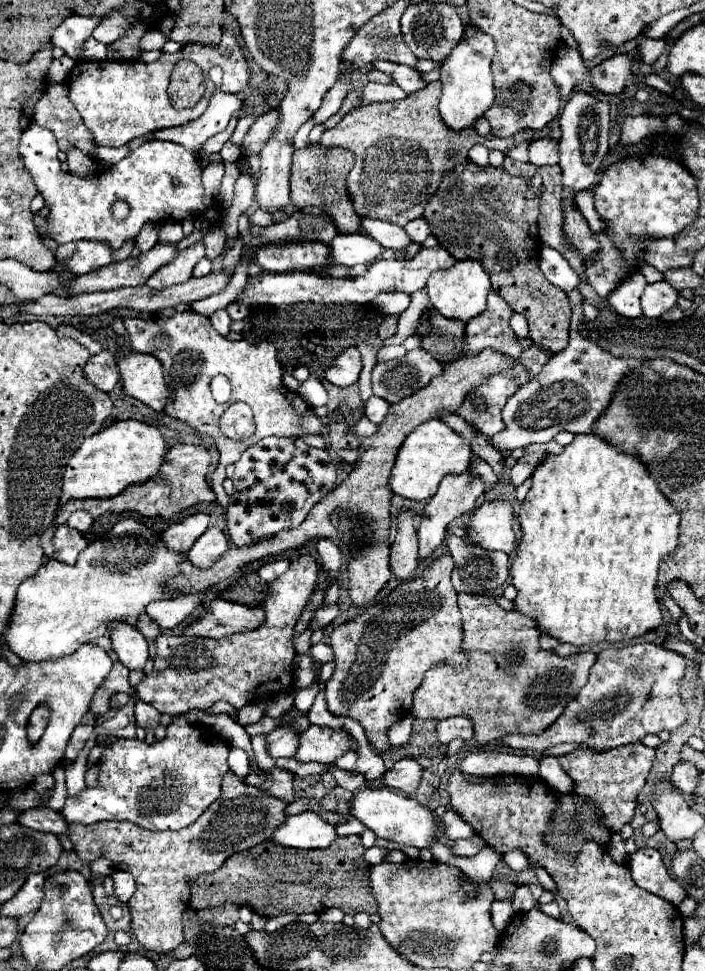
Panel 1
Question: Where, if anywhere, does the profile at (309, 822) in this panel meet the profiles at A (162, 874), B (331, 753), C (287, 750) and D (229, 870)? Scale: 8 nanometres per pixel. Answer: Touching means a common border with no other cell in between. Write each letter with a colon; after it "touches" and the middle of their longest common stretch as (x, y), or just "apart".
A: touches (277, 827)
B: apart
C: apart
D: touches (303, 848)

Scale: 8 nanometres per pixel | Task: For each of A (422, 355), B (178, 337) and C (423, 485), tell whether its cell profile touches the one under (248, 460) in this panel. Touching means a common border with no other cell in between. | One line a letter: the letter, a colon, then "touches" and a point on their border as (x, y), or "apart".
A: apart
B: touches (264, 438)
C: apart

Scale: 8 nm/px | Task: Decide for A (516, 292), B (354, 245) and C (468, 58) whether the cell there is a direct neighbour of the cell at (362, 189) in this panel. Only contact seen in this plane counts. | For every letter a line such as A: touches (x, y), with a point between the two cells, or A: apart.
A: touches (440, 184)
B: apart
C: touches (441, 115)

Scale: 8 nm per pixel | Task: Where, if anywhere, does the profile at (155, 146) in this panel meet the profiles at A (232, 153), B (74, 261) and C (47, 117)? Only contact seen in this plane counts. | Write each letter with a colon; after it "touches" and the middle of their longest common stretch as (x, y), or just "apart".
A: apart
B: touches (88, 239)
C: touches (49, 130)

